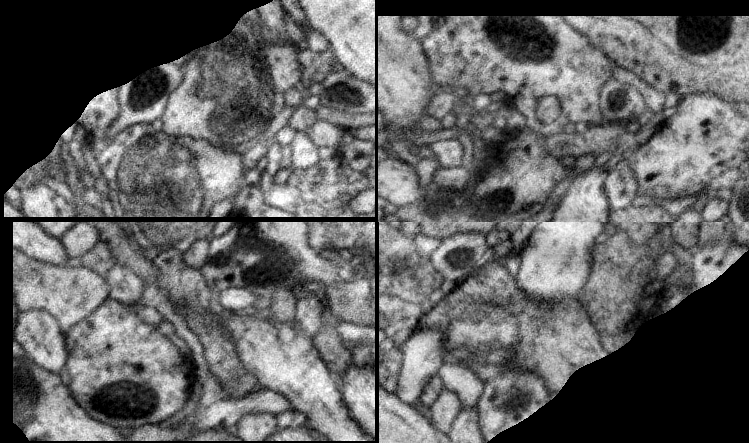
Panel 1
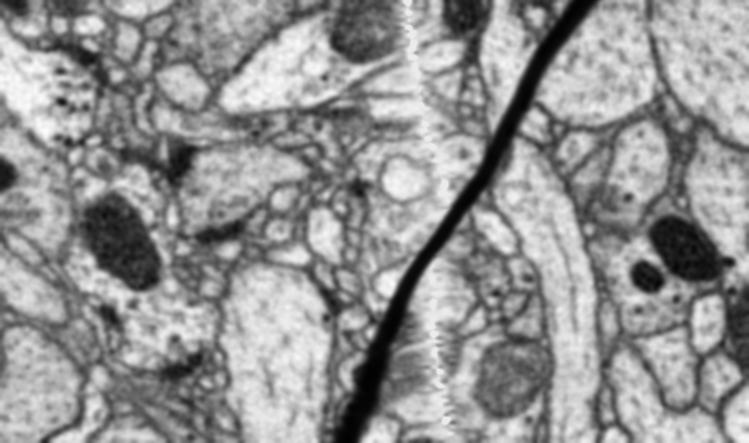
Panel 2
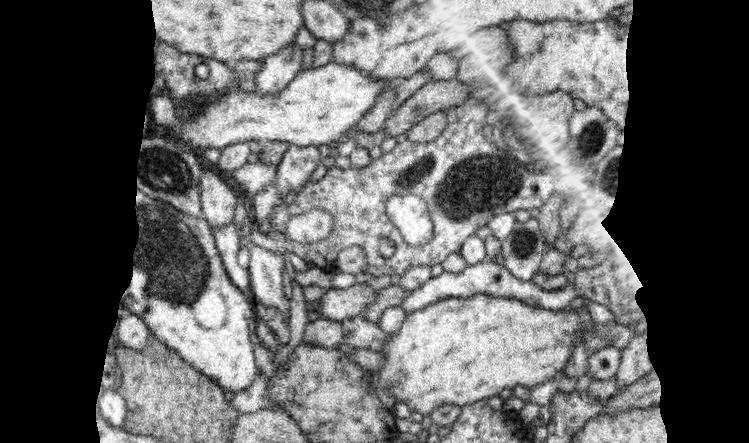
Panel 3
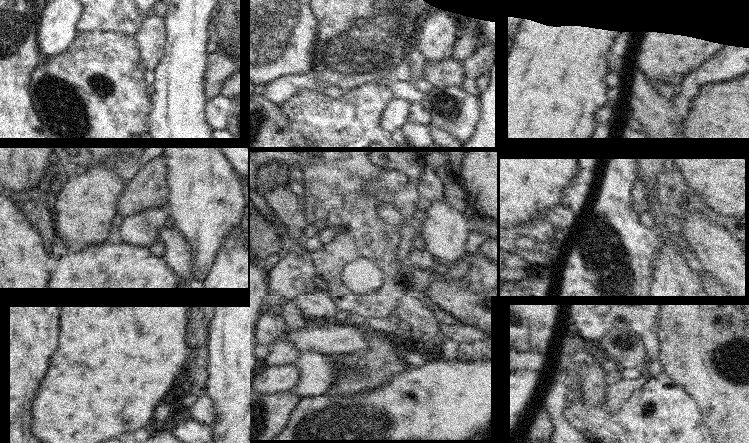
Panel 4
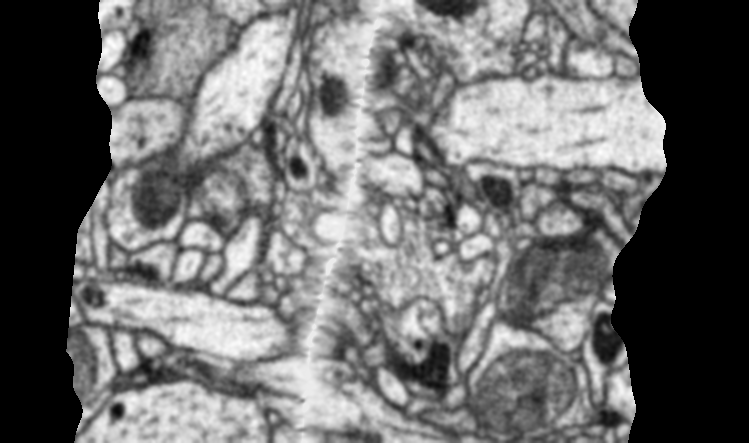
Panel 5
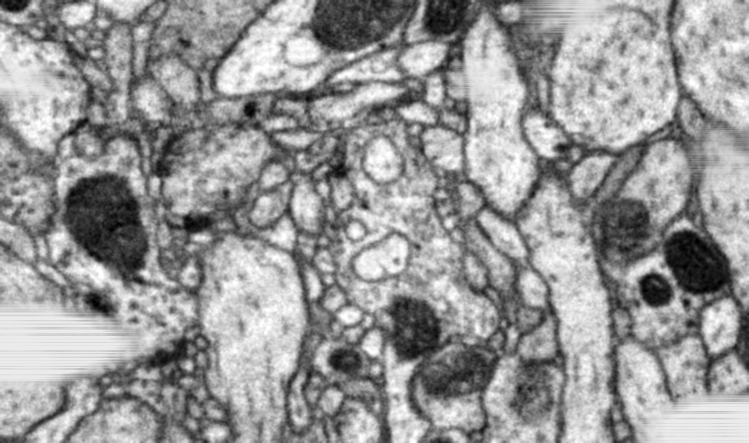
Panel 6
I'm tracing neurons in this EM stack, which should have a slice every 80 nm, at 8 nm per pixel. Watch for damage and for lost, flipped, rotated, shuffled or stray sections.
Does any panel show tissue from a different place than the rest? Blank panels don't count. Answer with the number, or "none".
none

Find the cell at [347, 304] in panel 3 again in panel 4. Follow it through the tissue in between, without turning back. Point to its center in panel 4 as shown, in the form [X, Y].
[443, 229]

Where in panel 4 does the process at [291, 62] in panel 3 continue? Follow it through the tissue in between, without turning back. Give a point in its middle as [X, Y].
[176, 253]

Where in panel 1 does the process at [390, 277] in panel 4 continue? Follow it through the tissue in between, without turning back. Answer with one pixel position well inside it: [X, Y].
[318, 198]

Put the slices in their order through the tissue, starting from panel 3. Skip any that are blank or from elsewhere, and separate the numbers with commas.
3, 6, 2, 4, 5, 1

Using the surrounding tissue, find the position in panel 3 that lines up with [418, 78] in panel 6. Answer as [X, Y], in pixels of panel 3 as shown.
[232, 192]

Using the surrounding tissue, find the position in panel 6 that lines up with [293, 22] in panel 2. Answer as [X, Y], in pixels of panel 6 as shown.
[279, 9]

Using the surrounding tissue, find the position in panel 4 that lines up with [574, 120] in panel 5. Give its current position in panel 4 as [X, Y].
[562, 55]

